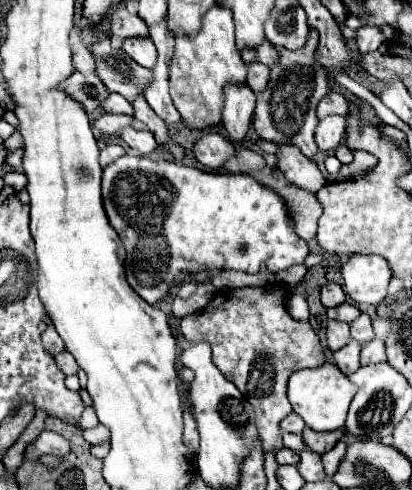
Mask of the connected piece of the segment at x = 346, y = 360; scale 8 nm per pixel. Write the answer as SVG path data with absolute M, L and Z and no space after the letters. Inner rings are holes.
M350 340L348 346L344 346L344 348L340 348L338 352L334 352L334 362L336 362L336 366L338 366L346 376L350 376L354 370L360 368L358 356L360 356L360 344L354 342L354 340Z

